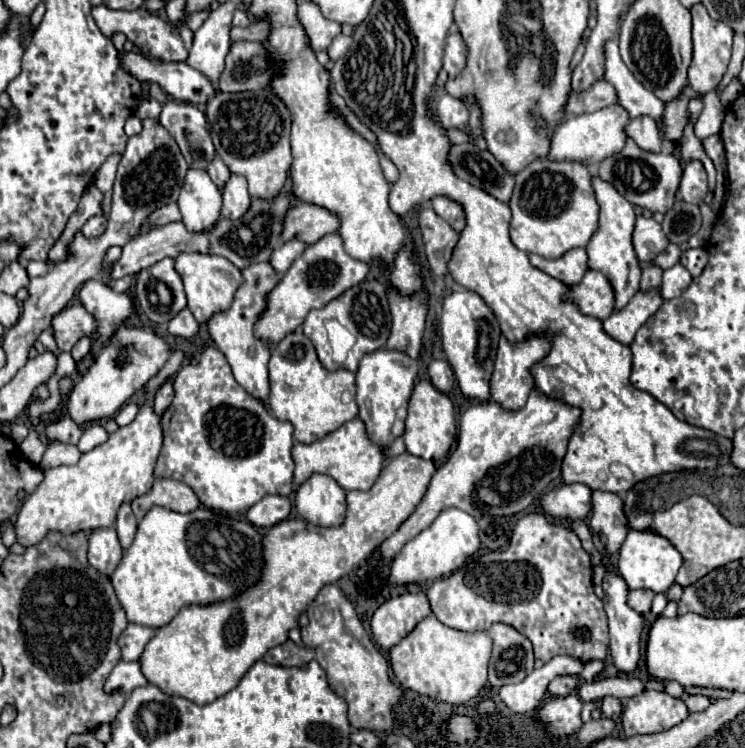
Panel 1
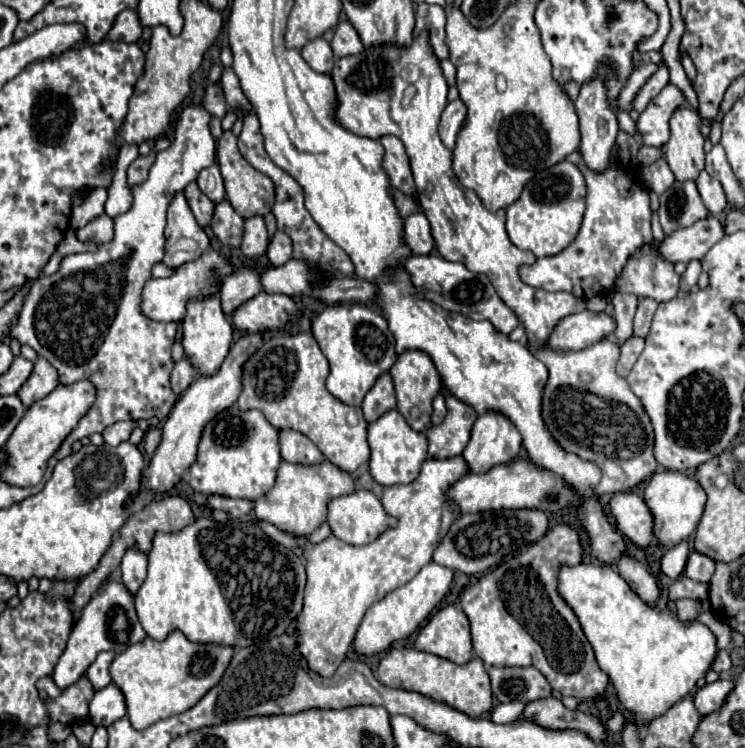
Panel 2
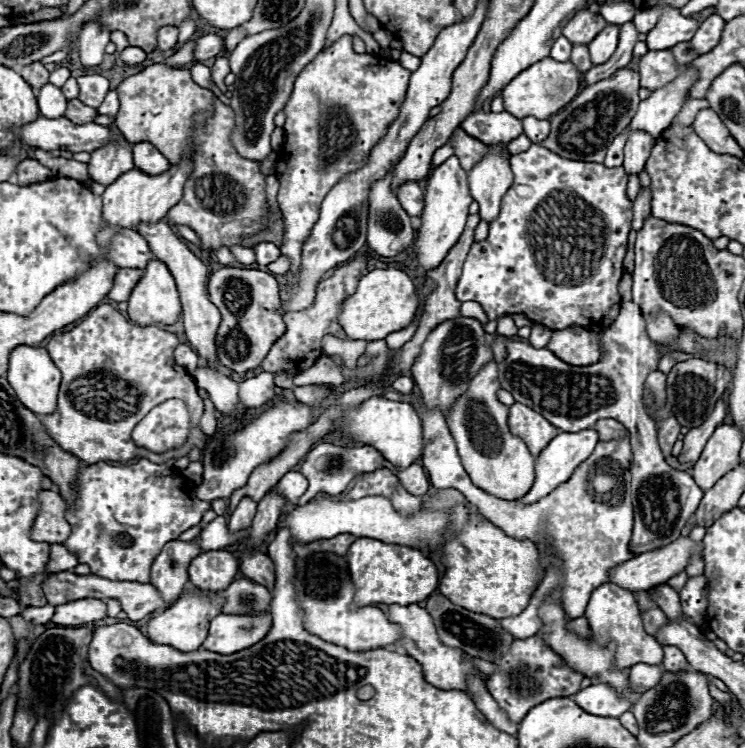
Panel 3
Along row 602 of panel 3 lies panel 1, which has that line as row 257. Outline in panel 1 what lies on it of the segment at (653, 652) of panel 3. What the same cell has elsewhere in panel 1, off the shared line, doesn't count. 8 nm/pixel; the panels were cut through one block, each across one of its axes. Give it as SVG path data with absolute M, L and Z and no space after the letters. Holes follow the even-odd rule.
M594 176L592 182L594 182L596 200L600 204L600 228L592 236L592 240L588 242L588 248L586 248L588 268L598 270L608 278L608 282L614 290L614 298L616 298L614 312L618 312L640 290L640 262L638 262L638 256L632 246L636 214L634 214L634 206L628 200L624 200L624 196L620 196L614 188L608 188L608 184L604 184L598 176Z

